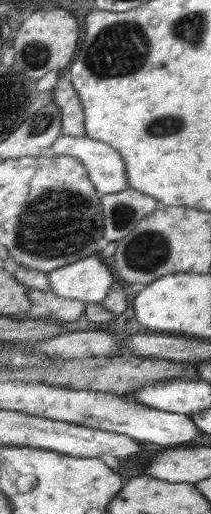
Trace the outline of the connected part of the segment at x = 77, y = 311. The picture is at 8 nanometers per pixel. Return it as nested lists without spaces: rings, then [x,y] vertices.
[[[30,287],[28,296],[35,306],[45,306],[45,308],[49,308],[55,317],[54,320],[68,323],[83,318],[85,301],[65,299],[52,294],[50,291],[45,292]]]

